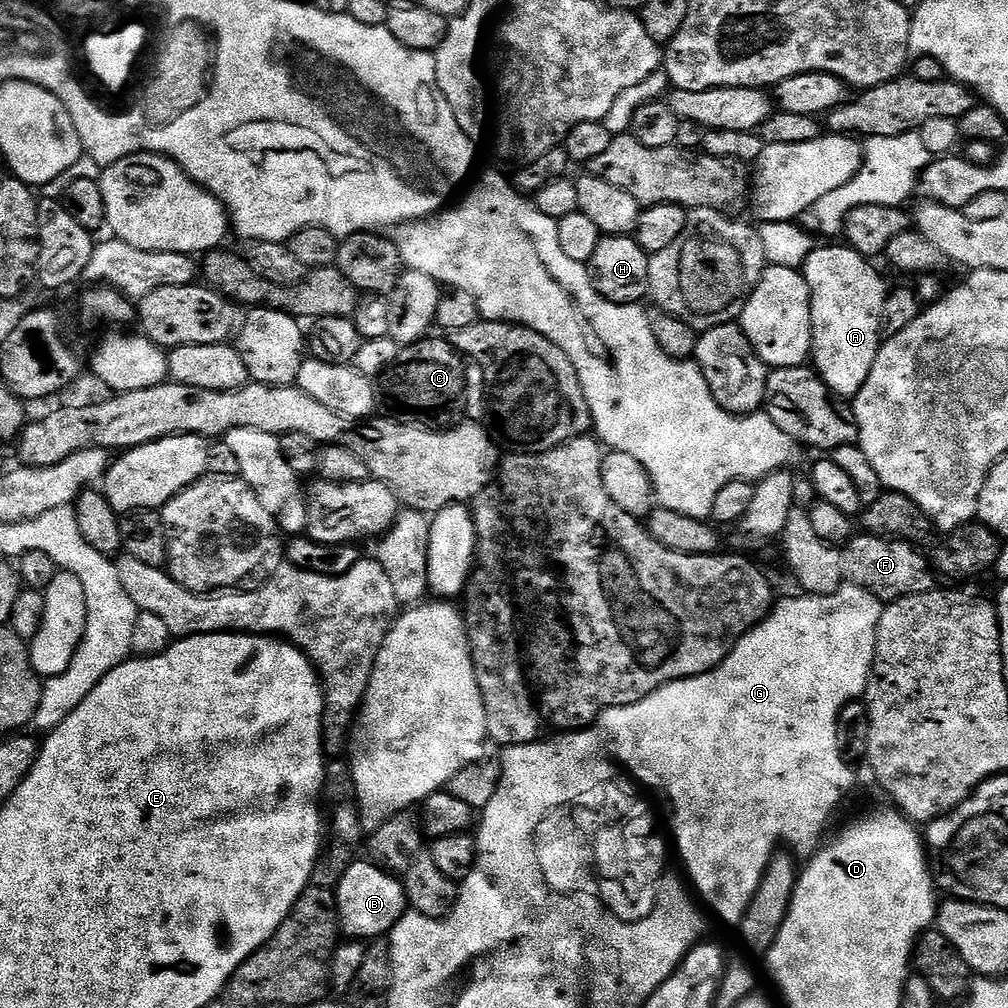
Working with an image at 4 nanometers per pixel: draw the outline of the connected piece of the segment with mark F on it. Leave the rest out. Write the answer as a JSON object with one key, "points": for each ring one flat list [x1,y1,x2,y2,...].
{"points":[[871,534,853,535,851,542,843,545,840,553,844,579,847,583,874,594,882,602,931,592,937,587,938,576,929,557,920,552,923,551,917,545,907,544,905,540,889,540,886,536]]}

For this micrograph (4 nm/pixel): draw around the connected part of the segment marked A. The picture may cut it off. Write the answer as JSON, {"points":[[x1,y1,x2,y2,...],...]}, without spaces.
{"points":[[816,246,805,258,802,271,804,281,812,295,812,355,811,363,815,371,824,379,824,385,837,397,855,398,858,390,870,378,870,366,874,366,874,358,882,343,882,306,886,295,884,280,876,273,875,263,869,257,858,254,853,248,822,248]]}

